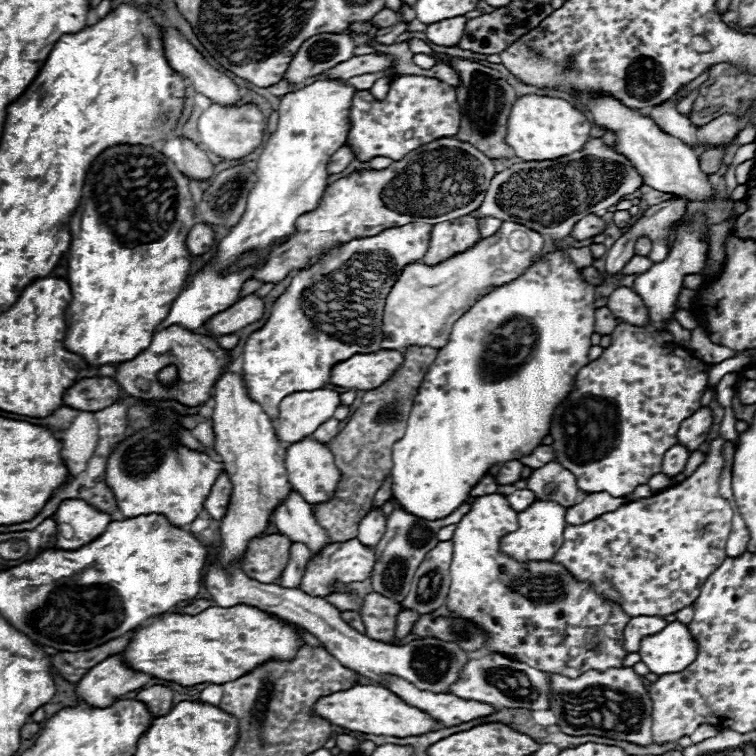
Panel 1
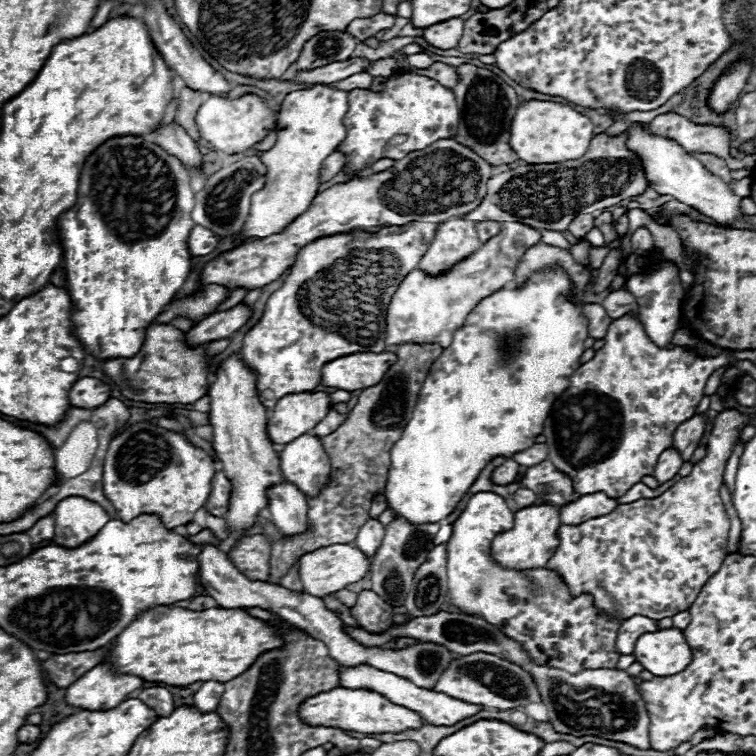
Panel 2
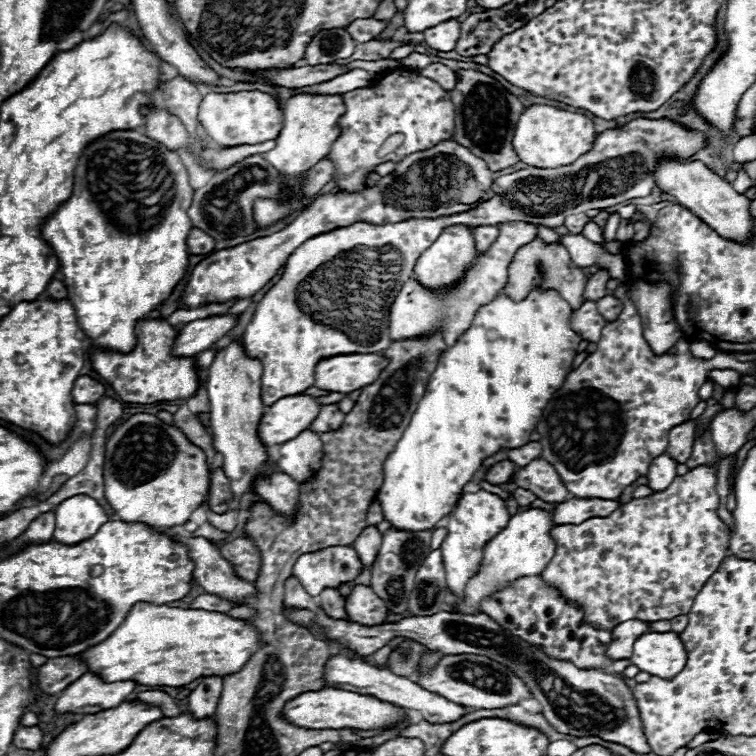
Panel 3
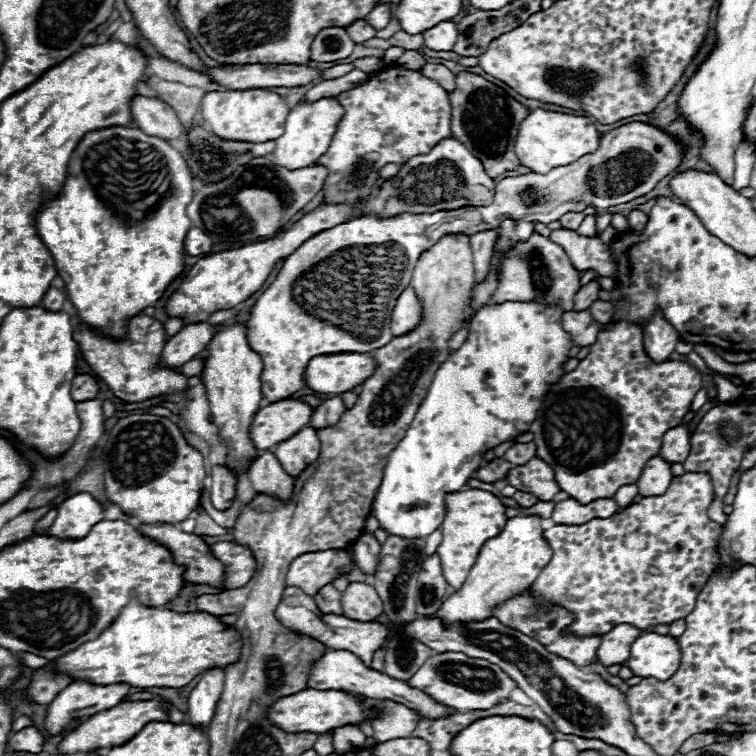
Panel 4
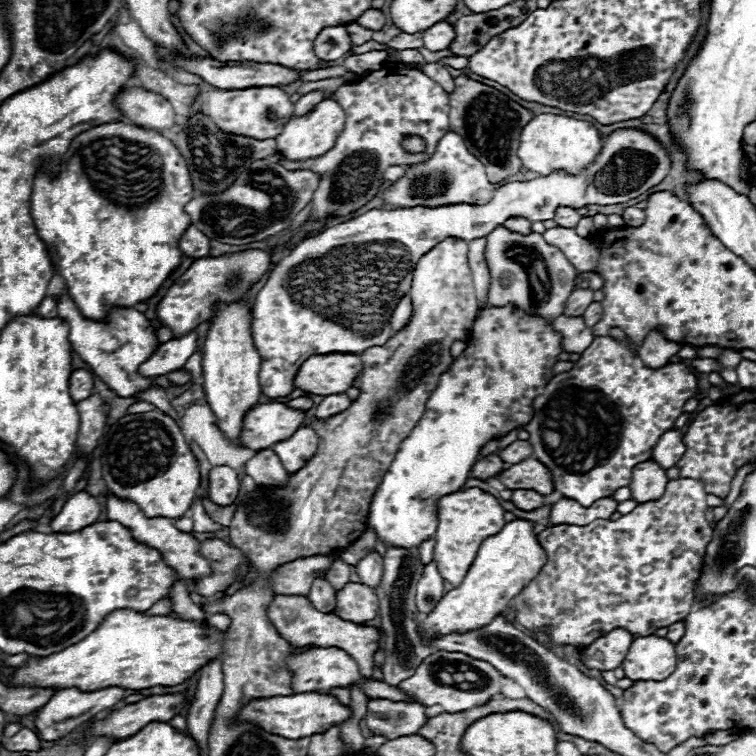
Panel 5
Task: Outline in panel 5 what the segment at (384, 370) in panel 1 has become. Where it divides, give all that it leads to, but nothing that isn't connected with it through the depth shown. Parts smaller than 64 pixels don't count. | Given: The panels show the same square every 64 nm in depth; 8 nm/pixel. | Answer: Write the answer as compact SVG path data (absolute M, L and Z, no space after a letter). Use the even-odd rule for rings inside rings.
M318 354L310 356L294 376L294 388L312 396L346 392L362 372L358 354Z

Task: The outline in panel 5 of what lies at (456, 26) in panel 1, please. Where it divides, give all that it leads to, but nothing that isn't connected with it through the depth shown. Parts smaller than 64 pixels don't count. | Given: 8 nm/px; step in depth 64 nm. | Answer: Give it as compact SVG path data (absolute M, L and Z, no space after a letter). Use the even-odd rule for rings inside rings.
M436 22L436 26L424 30L422 40L424 40L424 48L428 48L430 52L446 50L454 40L454 28L448 22Z

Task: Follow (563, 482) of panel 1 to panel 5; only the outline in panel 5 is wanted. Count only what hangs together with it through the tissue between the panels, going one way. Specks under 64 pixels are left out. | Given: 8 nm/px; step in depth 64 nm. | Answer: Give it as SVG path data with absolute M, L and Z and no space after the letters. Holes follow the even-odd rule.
M532 456L526 458L526 460L522 460L522 462L518 462L518 464L512 464L506 470L502 470L500 474L496 474L496 478L508 490L526 488L526 490L536 490L542 496L554 492L552 472L542 462L538 462Z

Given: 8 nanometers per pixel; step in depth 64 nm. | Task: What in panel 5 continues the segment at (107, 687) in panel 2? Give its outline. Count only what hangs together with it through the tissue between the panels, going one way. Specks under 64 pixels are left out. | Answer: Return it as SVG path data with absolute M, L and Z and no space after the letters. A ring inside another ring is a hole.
M118 686L102 688L102 690L96 690L96 692L80 692L78 688L60 690L60 692L56 692L56 694L38 710L36 720L34 720L36 732L40 734L42 740L58 740L58 738L64 738L66 734L70 734L70 732L72 732L74 728L78 728L80 724L92 720L94 714L98 714L100 710L112 708L112 706L118 704L122 698L124 698L124 690L118 688Z

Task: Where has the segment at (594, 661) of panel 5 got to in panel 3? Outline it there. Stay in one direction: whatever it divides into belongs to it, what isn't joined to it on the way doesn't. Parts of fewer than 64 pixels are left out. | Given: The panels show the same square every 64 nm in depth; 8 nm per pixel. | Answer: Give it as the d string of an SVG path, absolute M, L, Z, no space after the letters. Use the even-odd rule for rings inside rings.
M626 620L626 622L618 624L612 630L612 642L608 644L608 650L606 650L608 658L612 658L612 660L630 658L632 656L632 644L646 630L648 630L648 624L640 622L640 620Z

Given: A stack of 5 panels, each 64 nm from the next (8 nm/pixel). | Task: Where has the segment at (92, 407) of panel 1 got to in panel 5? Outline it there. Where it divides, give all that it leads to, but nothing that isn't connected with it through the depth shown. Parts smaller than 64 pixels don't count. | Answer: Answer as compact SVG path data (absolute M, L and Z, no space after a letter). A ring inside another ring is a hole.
M72 370L70 374L70 394L76 402L88 398L92 394L94 388L94 380L92 374L88 370Z

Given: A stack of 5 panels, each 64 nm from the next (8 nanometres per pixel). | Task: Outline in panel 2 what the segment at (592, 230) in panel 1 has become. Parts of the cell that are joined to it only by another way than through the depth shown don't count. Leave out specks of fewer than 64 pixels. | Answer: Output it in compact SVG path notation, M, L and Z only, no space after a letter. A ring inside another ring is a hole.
M578 214L578 216L570 222L568 230L570 230L576 238L584 238L586 232L588 232L592 226L594 226L594 216L590 216L590 214Z

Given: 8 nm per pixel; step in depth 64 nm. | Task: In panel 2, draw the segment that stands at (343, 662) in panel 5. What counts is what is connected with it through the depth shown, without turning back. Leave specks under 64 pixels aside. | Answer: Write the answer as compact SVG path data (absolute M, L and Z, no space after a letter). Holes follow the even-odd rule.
M338 666L338 678L340 678L342 688L376 690L378 694L384 694L384 698L388 698L390 702L396 702L398 706L404 706L410 710L416 710L428 724L434 724L434 726L452 726L452 724L460 722L462 718L468 718L468 716L482 710L482 706L472 706L468 702L448 698L446 694L440 694L434 690L424 690L424 688L416 686L414 682L408 682L408 678L400 678L392 672L382 672L382 670L376 670L372 666L354 666L354 668Z

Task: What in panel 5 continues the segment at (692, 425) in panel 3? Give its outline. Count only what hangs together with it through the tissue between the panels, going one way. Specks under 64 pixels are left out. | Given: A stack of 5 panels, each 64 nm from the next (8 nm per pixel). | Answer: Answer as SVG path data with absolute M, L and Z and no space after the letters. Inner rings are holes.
M668 430L660 436L656 446L652 448L652 458L660 468L668 470L672 468L684 454L686 446L682 442L682 432L680 430Z

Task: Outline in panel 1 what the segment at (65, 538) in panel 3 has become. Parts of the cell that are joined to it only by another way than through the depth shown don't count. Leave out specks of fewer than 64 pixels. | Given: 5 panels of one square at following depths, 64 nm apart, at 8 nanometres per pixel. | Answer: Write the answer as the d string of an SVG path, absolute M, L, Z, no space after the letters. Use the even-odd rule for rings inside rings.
M78 498L64 500L58 506L54 518L58 524L56 546L64 548L64 550L76 550L76 548L92 542L112 522L110 514L100 512L98 508L90 506L84 500L78 500ZM64 528L70 530L68 536L64 536Z

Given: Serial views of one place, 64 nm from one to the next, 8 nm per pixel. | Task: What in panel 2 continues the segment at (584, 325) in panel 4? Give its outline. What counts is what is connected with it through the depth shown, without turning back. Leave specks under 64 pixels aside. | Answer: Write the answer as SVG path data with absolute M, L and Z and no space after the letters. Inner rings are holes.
M584 304L582 316L588 318L588 336L596 338L596 340L604 338L606 328L612 322L612 318L606 314L606 310L600 304Z

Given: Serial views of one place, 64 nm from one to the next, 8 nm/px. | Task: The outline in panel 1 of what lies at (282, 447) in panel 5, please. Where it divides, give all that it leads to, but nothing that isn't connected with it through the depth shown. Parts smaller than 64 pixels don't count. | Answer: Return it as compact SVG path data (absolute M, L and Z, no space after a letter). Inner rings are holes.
M304 438L300 442L294 442L286 448L286 458L284 458L284 468L286 468L286 476L288 482L294 490L300 492L300 496L308 502L308 504L318 504L318 502L326 502L332 498L334 488L338 484L338 468L334 464L334 456L332 452L316 442L314 438Z

